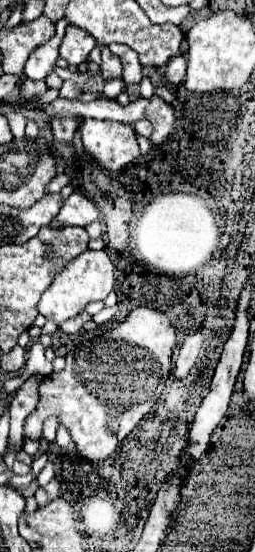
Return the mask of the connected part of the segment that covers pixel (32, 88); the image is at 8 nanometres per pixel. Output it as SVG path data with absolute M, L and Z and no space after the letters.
M24 80L22 88L20 88L20 96L22 96L22 98L40 98L46 90L48 90L48 86L46 86L44 82Z

